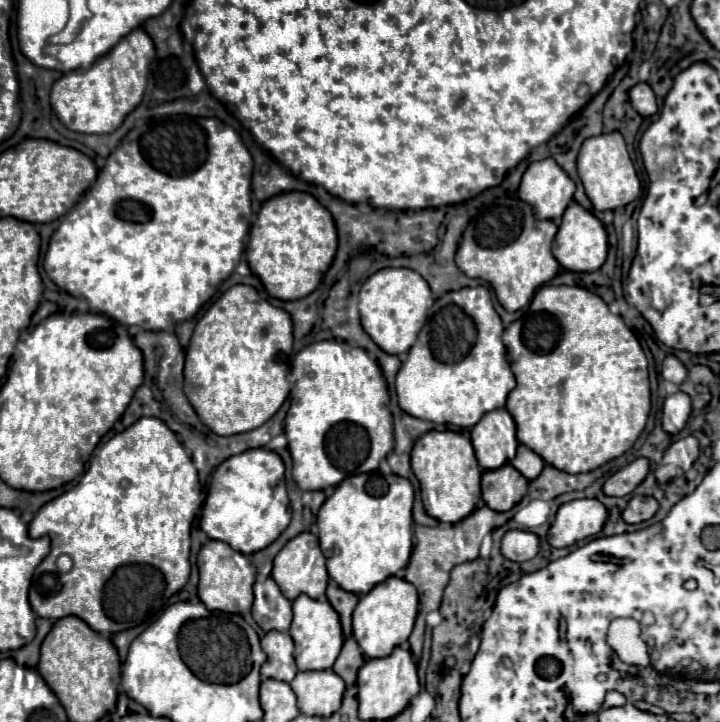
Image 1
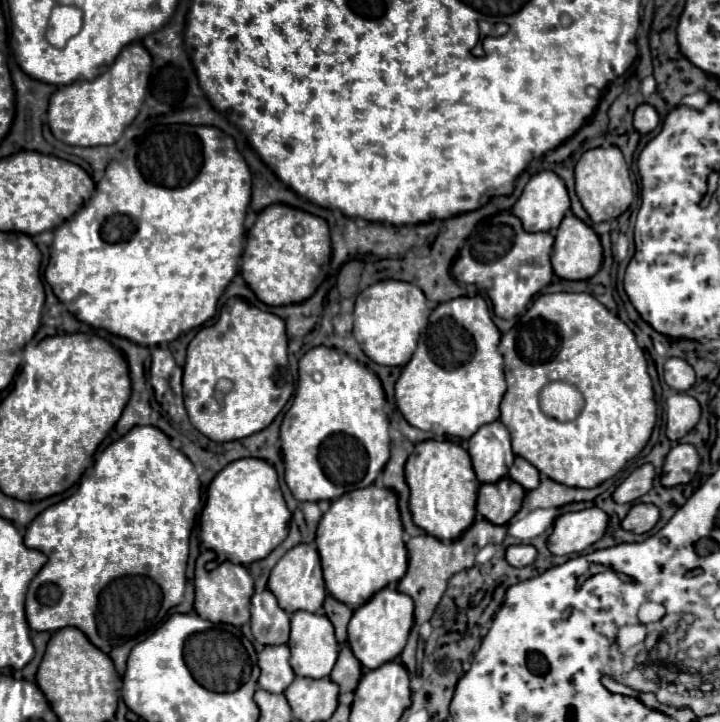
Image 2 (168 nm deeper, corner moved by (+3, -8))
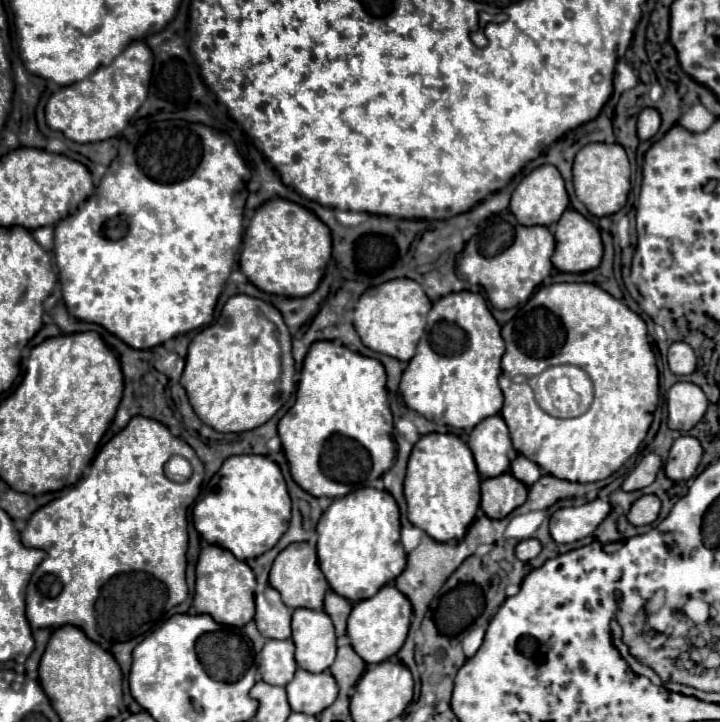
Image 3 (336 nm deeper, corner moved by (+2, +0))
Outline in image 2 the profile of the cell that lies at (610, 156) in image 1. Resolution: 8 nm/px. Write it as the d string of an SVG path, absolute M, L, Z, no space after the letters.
M611 145L611 147L597 147L585 151L575 165L575 189L579 201L583 203L593 223L613 221L621 213L625 213L633 201L633 183L629 179L629 169L621 149Z

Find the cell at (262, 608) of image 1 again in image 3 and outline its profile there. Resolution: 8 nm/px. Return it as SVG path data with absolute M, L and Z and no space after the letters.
M266 587L256 595L256 625L266 639L288 639L290 637L290 617L292 609L280 599L280 593Z

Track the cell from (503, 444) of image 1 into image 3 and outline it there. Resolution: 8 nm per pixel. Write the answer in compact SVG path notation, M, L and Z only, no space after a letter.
M500 415L486 417L482 423L478 423L470 433L468 445L484 479L508 471L512 459L512 441L508 427Z

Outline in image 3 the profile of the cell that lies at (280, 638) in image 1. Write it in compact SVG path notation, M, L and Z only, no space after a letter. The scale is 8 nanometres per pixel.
M268 639L266 645L256 655L254 662L262 675L262 681L284 687L292 681L296 671L294 643L290 639L284 641Z

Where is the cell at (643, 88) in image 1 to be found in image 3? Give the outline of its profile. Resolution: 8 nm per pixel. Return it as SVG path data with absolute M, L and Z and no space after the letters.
M650 107L644 109L640 113L640 117L638 117L638 137L642 141L646 141L646 139L654 137L658 133L658 129L660 129L660 115L658 115L658 111L650 109Z

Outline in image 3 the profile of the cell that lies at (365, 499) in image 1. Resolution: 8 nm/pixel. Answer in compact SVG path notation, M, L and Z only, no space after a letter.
M362 487L344 499L334 499L316 527L318 563L330 587L344 599L358 603L394 581L404 571L406 553L400 543L400 513L388 491Z

